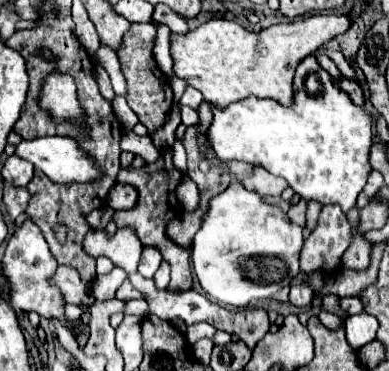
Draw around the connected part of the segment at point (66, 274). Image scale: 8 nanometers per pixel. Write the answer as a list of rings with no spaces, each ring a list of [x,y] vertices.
[[[59,266],[55,270],[55,274],[51,276],[51,282],[61,290],[63,300],[67,304],[81,304],[85,302],[87,306],[91,306],[95,302],[91,290],[85,290],[85,284],[81,282],[77,270],[73,270],[71,266]]]

